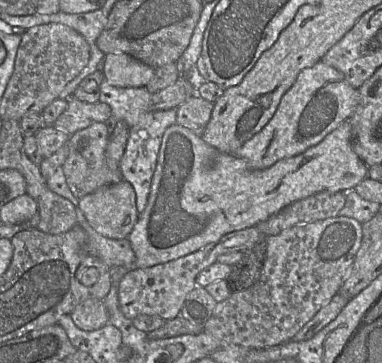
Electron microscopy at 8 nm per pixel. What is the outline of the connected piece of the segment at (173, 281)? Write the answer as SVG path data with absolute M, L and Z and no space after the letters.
M256 227L234 231L201 249L178 259L146 268L128 271L118 283L118 300L122 314L133 320L139 315L158 316L164 321L180 315L187 295L196 286L197 275L217 261L220 255L244 252L267 238Z

